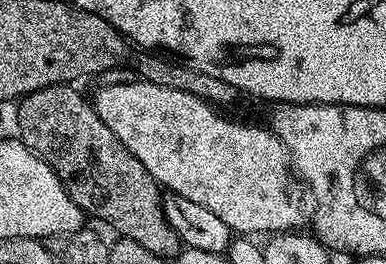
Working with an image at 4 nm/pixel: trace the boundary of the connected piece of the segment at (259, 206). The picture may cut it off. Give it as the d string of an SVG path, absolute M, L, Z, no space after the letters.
M138 81L139 83L111 83L108 87L100 89L96 95L93 95L93 106L95 112L101 117L101 121L105 121L105 125L109 125L109 129L113 129L113 137L117 137L117 141L121 141L121 145L125 145L125 149L129 149L129 153L133 153L133 157L137 157L137 161L141 161L141 165L145 165L145 169L156 179L160 188L166 189L172 195L180 195L181 197L189 197L189 201L194 201L196 205L205 205L205 209L209 209L213 213L217 213L217 217L221 217L221 221L225 221L225 225L229 225L232 233L238 233L243 237L259 237L262 231L266 233L282 233L284 231L293 231L302 228L303 223L303 207L299 204L297 196L291 192L291 179L293 180L293 163L287 153L287 147L283 142L275 136L275 132L263 127L250 127L247 123L234 123L231 119L226 119L226 114L220 113L211 104L206 103L203 99L193 97L193 93L181 93L181 89L168 89L166 85L153 85L146 81Z

